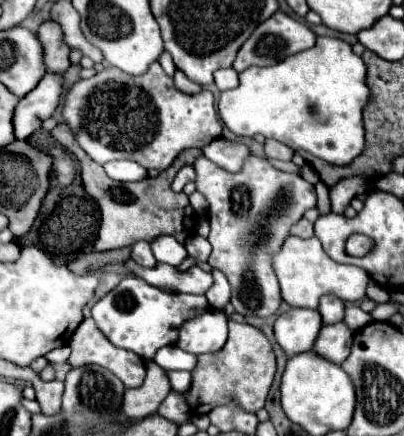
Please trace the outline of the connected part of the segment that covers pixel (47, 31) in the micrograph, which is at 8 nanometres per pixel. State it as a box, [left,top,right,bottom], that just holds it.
[39,21,71,73]

